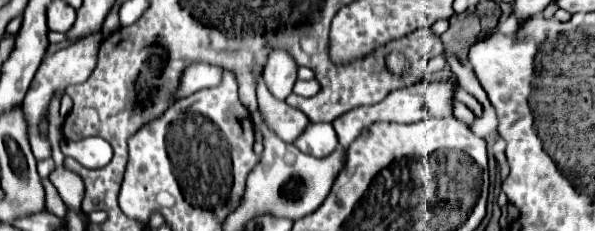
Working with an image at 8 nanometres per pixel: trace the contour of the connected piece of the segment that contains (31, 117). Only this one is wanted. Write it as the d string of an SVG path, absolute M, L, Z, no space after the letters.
M94 33L94 35L88 35L84 37L82 41L70 45L70 47L64 47L64 49L58 49L50 55L44 57L26 97L24 97L24 103L22 103L22 113L26 117L26 123L28 123L28 137L30 137L30 145L32 145L32 153L36 159L46 159L52 155L52 145L50 145L50 139L48 135L44 135L40 131L40 123L44 123L46 119L46 113L50 109L50 101L52 101L52 95L58 87L68 87L72 83L82 83L90 77L90 73L94 71L94 61L96 61L96 53L98 53L98 45L102 43L102 33Z

